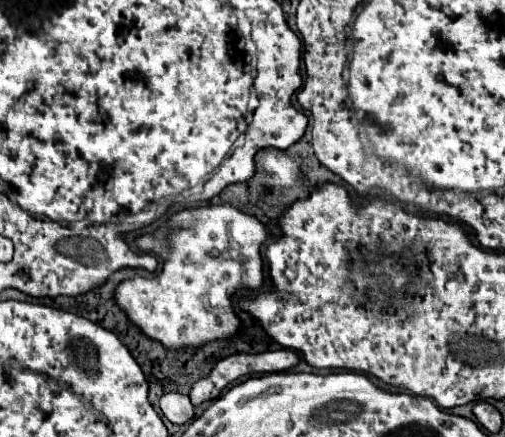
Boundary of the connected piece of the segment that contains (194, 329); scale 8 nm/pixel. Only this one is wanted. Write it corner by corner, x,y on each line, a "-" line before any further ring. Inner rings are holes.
229,203
181,209
173,213
169,221
165,221
155,233
147,233
135,239
135,245
141,251
157,253
163,259
161,273
153,277
135,275
131,279
123,279
115,289
115,301
135,327
139,327
149,339
159,341
165,349
171,351
199,349
205,343
229,339
243,329
243,321
233,311
233,295
239,289
263,287
261,245
269,239
269,235
271,233
267,225

